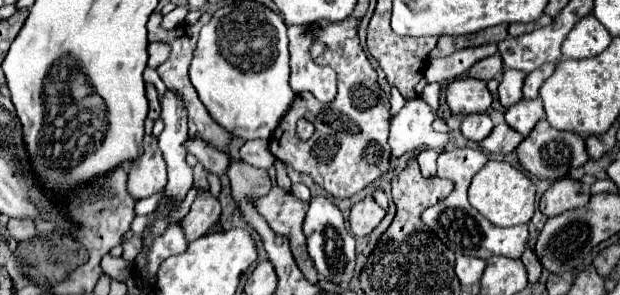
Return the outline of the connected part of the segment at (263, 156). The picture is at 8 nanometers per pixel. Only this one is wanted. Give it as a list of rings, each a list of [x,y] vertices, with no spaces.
[[[254,140],[254,142],[246,142],[240,150],[240,158],[256,168],[272,168],[276,158],[274,154],[268,150],[268,140]]]

